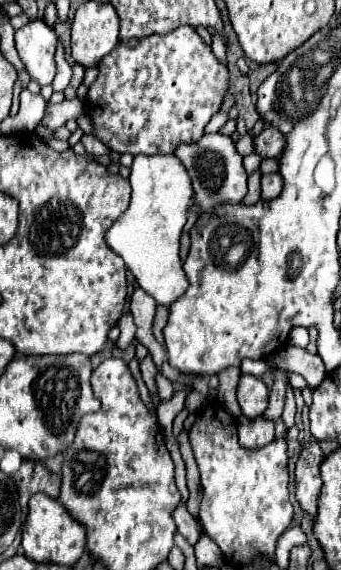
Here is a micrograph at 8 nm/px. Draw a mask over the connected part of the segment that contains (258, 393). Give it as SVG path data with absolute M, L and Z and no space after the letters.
M241 376L239 388L237 388L237 400L239 400L243 416L247 416L249 420L263 416L267 408L267 396L269 396L267 386L259 378Z

